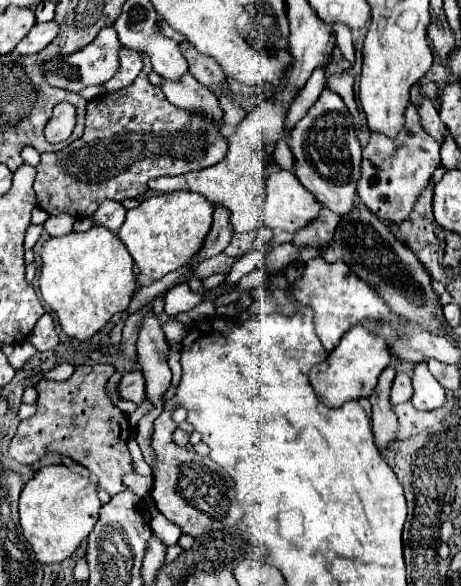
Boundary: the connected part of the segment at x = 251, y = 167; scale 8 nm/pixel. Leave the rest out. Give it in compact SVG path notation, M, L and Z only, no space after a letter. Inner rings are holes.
M237 135L229 137L229 153L225 155L223 161L219 161L213 167L201 169L201 171L191 171L185 175L167 175L167 177L155 177L149 181L149 187L157 193L167 193L175 189L187 189L187 191L197 191L203 193L215 207L225 207L229 209L231 217L231 229L233 233L245 233L245 231L255 231L259 229L261 223L261 209L265 203L265 179L264 172L269 164L269 156L259 153L247 145L241 145Z

